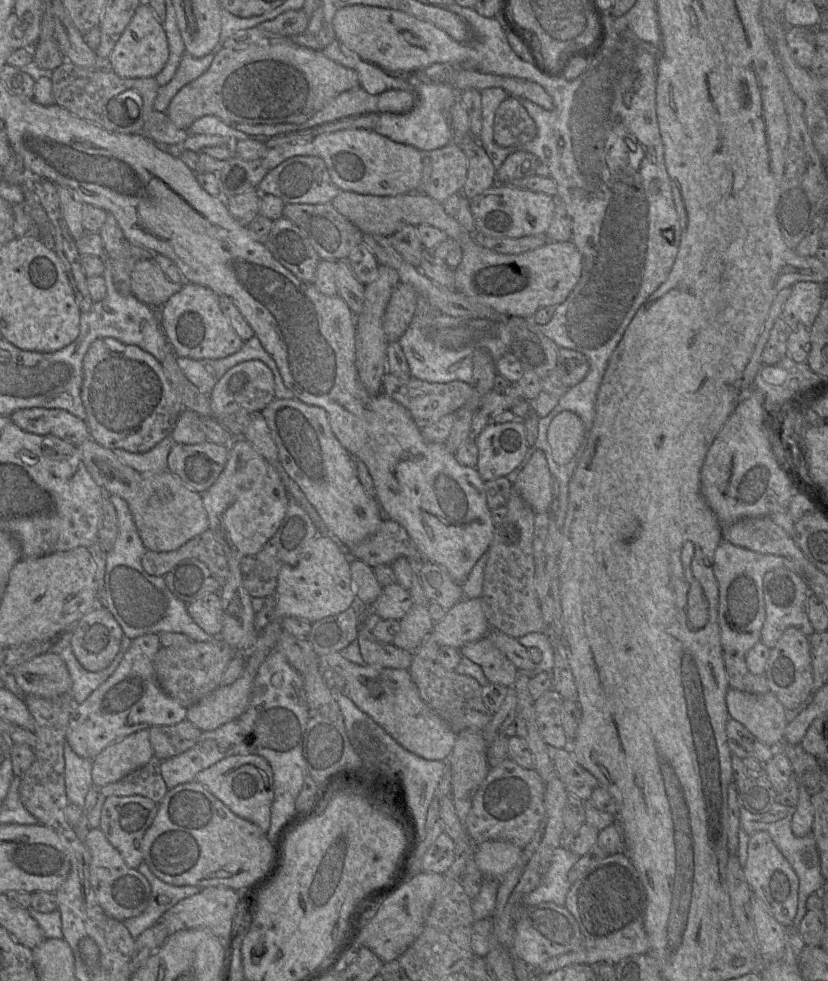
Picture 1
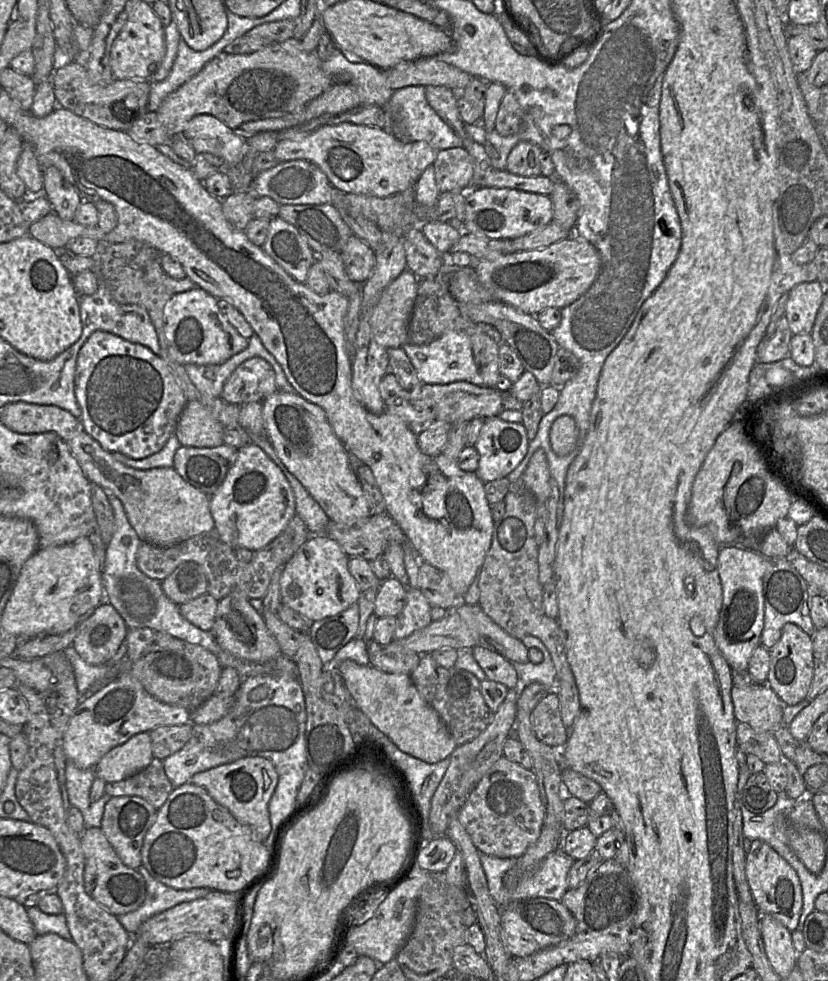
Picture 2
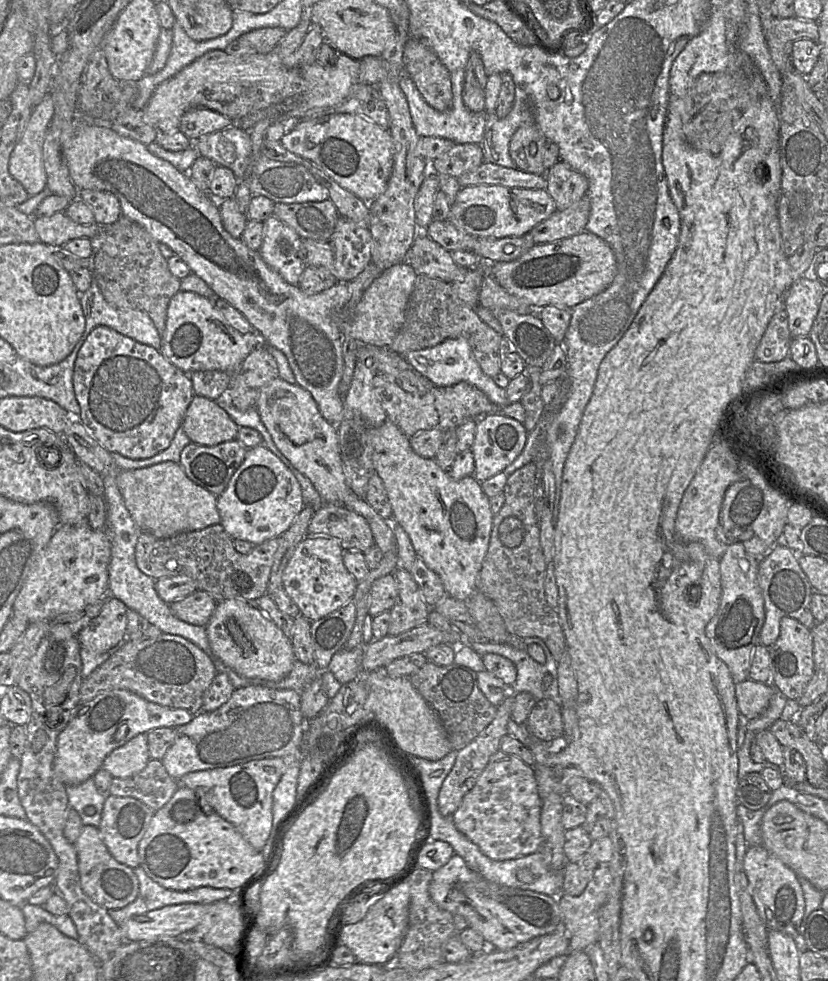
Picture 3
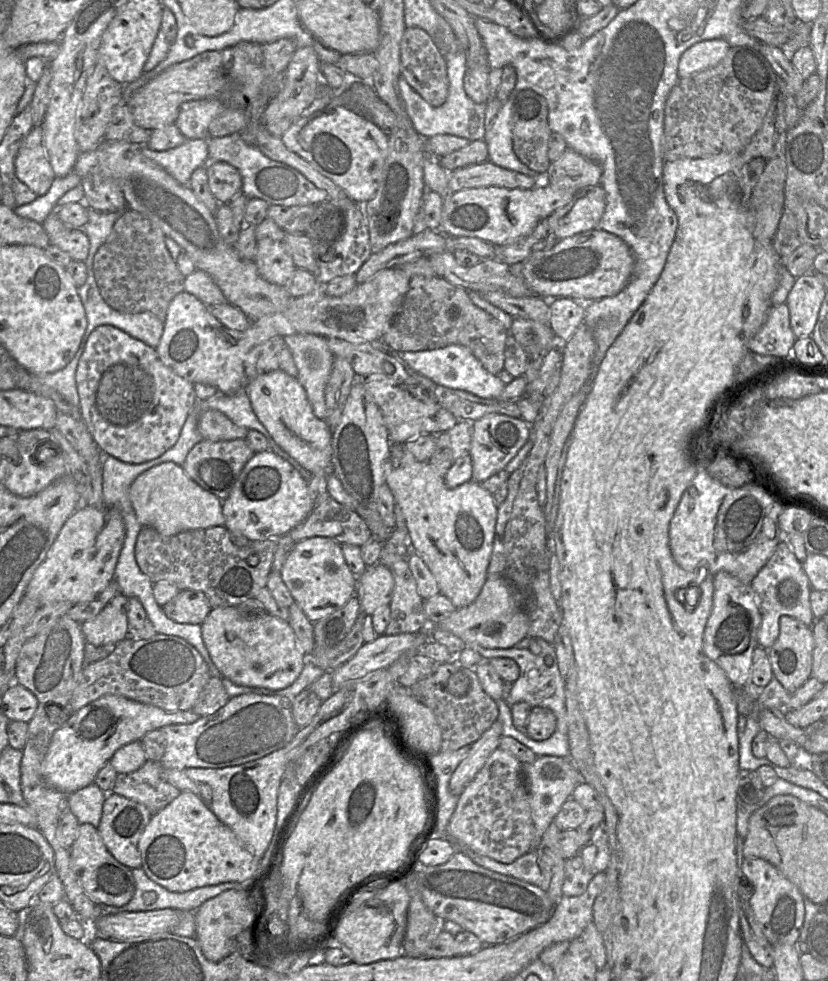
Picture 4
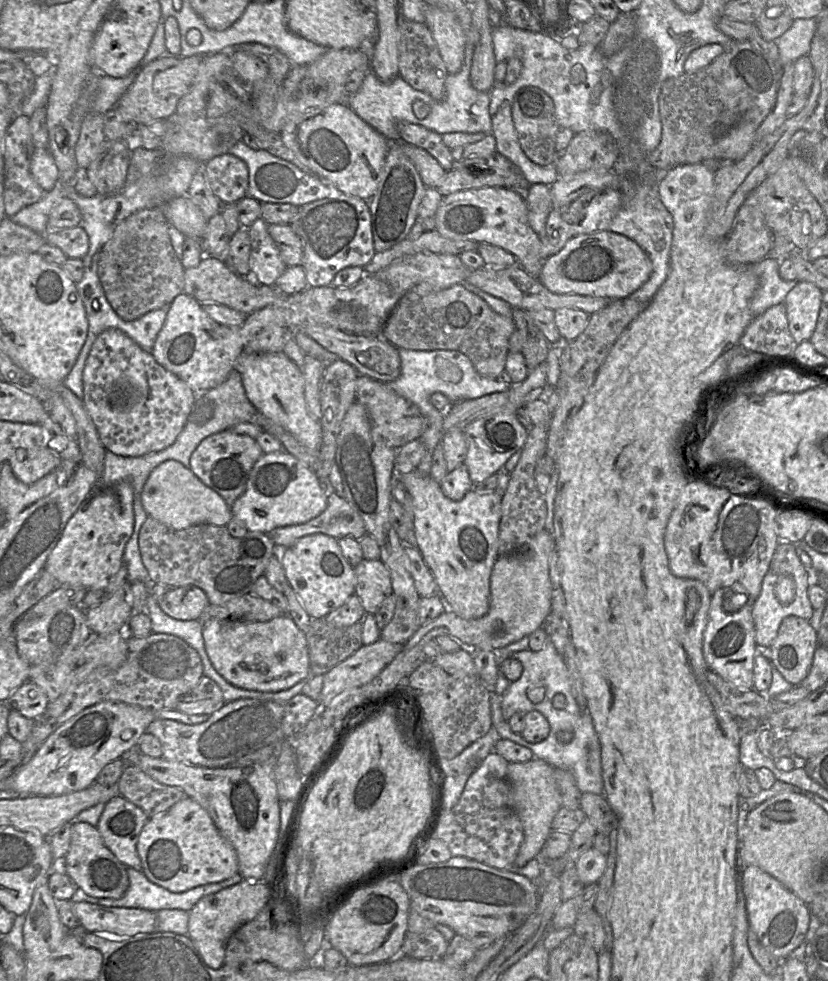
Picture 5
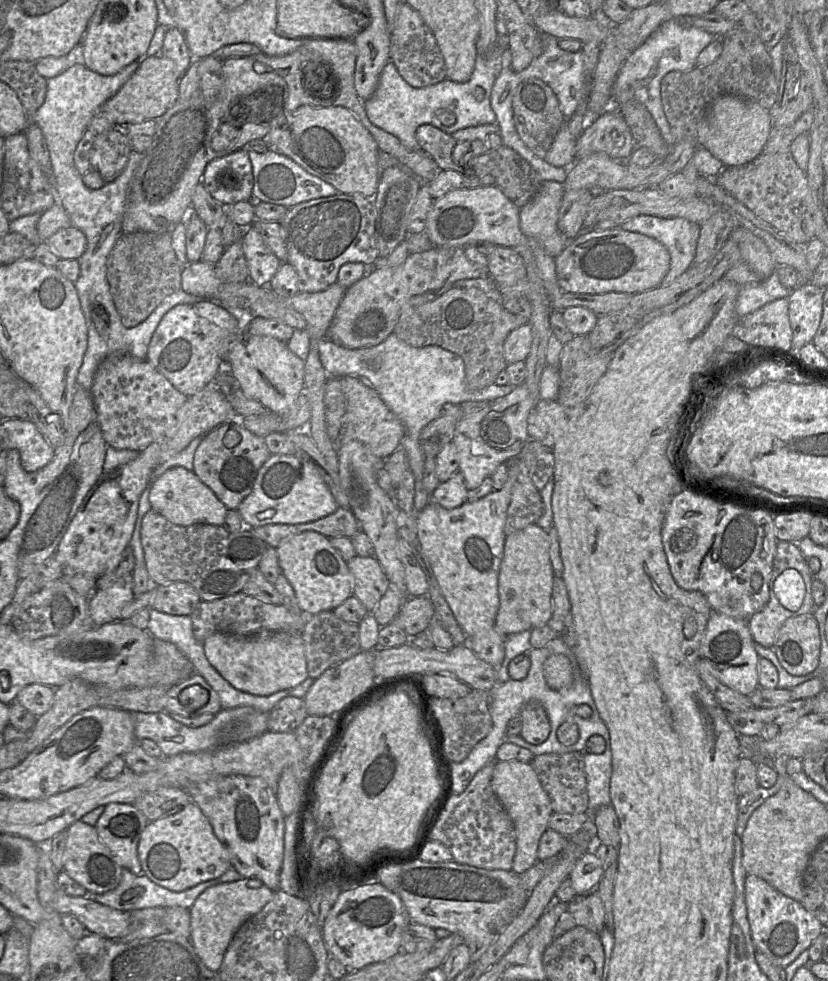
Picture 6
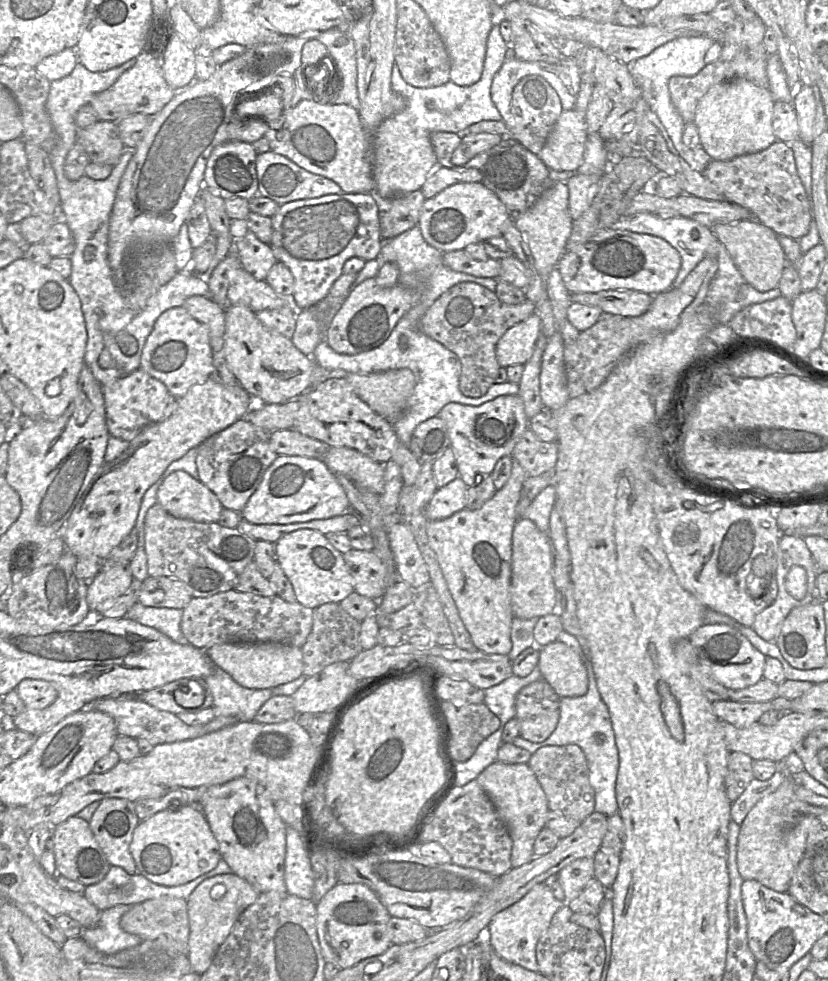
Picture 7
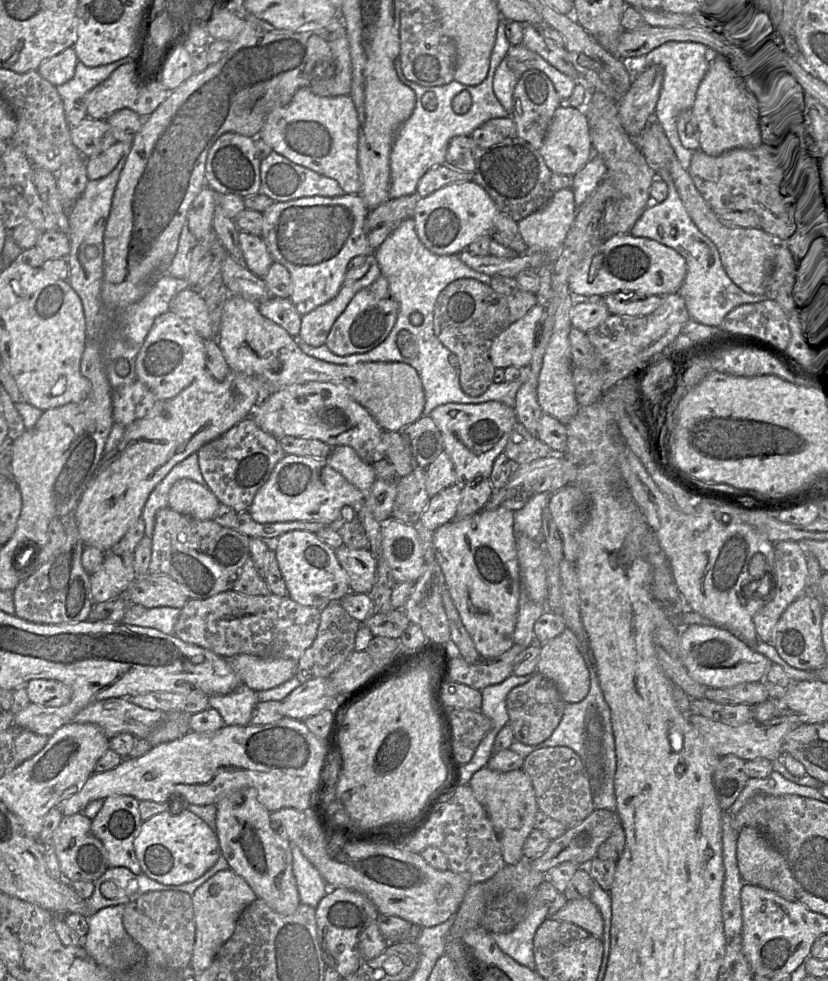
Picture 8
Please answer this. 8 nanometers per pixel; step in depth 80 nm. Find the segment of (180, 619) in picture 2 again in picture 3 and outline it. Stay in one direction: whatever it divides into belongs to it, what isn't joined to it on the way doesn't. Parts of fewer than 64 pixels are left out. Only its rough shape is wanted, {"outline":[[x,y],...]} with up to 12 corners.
{"outline":[[103,478],[109,597],[212,660],[205,627],[176,618],[138,568],[142,531],[115,478]]}

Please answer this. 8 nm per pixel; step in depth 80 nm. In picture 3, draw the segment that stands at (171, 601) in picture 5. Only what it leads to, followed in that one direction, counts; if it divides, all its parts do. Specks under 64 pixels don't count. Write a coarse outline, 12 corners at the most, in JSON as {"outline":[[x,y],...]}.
{"outline":[[196,590],[170,604],[172,614],[206,627],[218,602]]}

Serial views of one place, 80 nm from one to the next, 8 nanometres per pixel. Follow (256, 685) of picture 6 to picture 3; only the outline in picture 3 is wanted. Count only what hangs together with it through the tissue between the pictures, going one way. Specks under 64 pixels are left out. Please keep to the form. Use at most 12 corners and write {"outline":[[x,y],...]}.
{"outline":[[246,600],[219,602],[205,630],[243,677],[281,681],[291,639]]}

